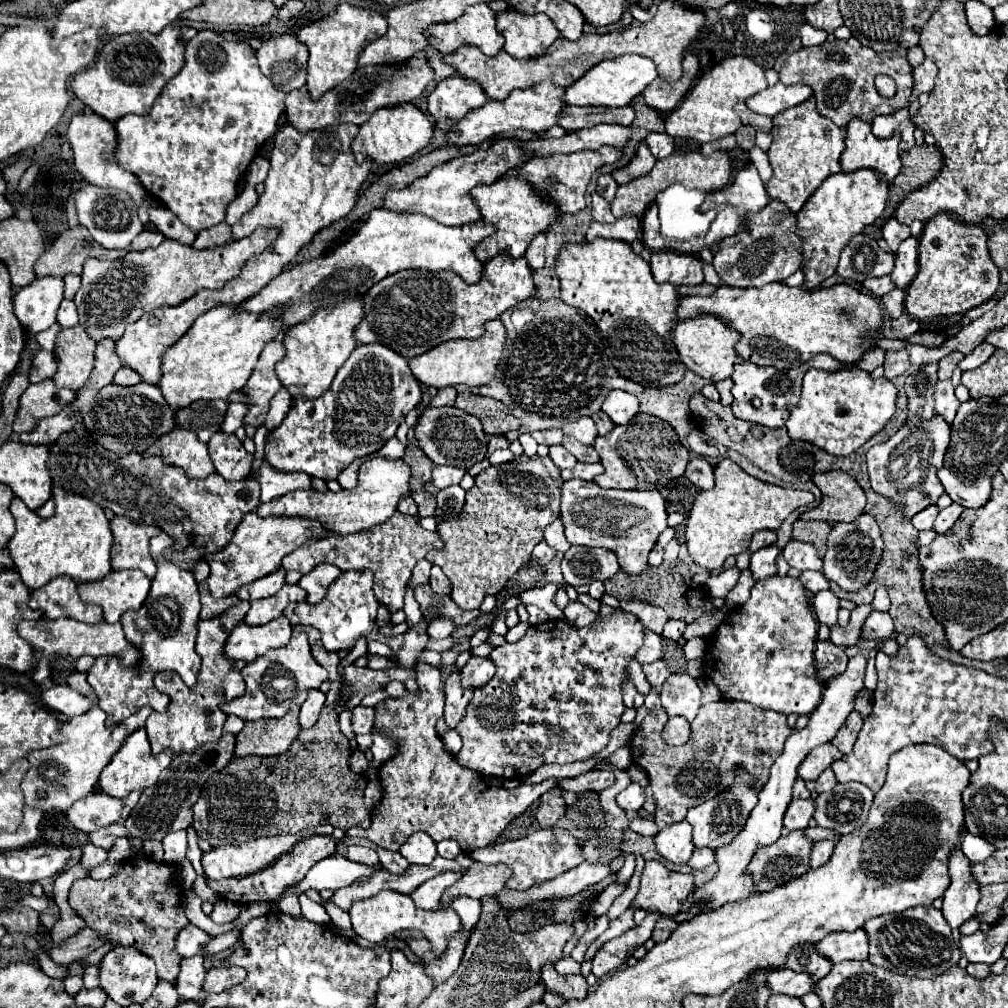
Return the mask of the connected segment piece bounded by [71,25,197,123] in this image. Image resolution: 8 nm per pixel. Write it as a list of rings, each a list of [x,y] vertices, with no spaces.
[[[167,25],[159,35],[133,33],[113,37],[99,53],[95,65],[77,73],[71,81],[73,93],[109,123],[119,121],[127,113],[147,115],[161,95],[167,81],[183,67],[183,53],[187,41],[197,31],[191,27]]]

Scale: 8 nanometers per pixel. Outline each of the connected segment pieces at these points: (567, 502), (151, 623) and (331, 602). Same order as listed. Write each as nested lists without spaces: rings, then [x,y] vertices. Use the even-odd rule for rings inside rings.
[[[571,479],[561,489],[561,521],[571,545],[603,547],[617,555],[621,571],[637,575],[647,567],[647,555],[661,531],[667,529],[665,501],[657,489],[623,491],[601,489],[593,481]]]
[[[167,533],[155,535],[151,541],[151,557],[157,563],[157,573],[151,581],[151,591],[143,603],[141,609],[137,611],[127,611],[121,617],[123,631],[127,639],[143,649],[143,671],[175,671],[183,679],[185,685],[195,687],[201,657],[195,653],[195,637],[197,637],[197,621],[199,621],[199,591],[197,591],[197,581],[191,571],[185,571],[177,567],[173,561],[165,559],[163,549],[173,545],[173,537]]]
[[[369,569],[365,571],[345,571],[341,577],[329,587],[325,599],[317,605],[311,605],[307,601],[297,603],[295,613],[301,617],[303,625],[317,627],[321,633],[321,643],[327,651],[343,651],[353,649],[359,637],[367,637],[371,629],[375,627],[375,615],[377,615],[379,603],[373,595],[373,573]]]

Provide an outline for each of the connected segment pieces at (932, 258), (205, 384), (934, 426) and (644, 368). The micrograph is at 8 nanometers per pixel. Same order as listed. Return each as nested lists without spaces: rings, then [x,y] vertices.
[[[939,213],[925,223],[919,243],[919,273],[907,287],[905,311],[915,319],[963,315],[987,301],[999,285],[999,269],[987,253],[987,235],[979,225],[967,225],[951,213]]]
[[[217,305],[197,317],[193,327],[163,355],[161,391],[169,407],[175,411],[199,399],[227,399],[231,391],[241,389],[267,341],[283,335],[281,313],[271,309],[265,313],[249,313],[237,305]]]
[[[933,415],[933,419],[923,421],[915,417],[909,425],[903,425],[889,441],[873,445],[867,451],[867,467],[871,487],[899,505],[901,515],[911,519],[929,505],[935,505],[937,499],[945,493],[943,485],[937,479],[937,471],[943,465],[943,455],[949,445],[951,427],[943,417]]]
[[[595,239],[585,245],[567,243],[557,257],[557,277],[561,281],[561,301],[593,319],[605,339],[605,355],[611,359],[619,375],[625,375],[625,379],[635,383],[643,383],[643,387],[669,387],[683,379],[687,367],[679,359],[677,347],[671,339],[671,331],[679,321],[677,289],[673,285],[655,283],[649,263],[641,255],[633,253],[629,243],[611,239]]]

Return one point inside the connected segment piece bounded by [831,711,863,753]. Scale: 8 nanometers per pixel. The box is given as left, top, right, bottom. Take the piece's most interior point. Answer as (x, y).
(848, 733)

